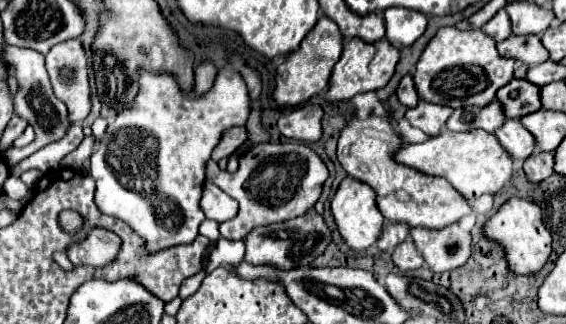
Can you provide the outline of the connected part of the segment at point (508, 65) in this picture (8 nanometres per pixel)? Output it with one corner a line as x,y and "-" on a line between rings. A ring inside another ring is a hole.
442,27
430,39
420,61
416,63
414,83
420,99
460,109
468,105
486,107
494,101
496,91
512,77
514,59
498,55
496,43
484,31
458,31
456,27

